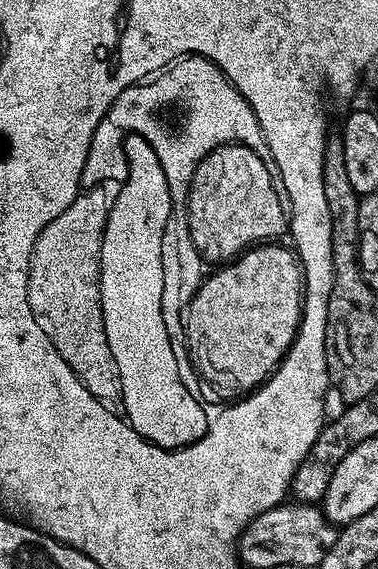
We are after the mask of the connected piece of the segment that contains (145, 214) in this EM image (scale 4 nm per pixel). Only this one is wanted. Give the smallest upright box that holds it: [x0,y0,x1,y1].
[105,158,204,448]

